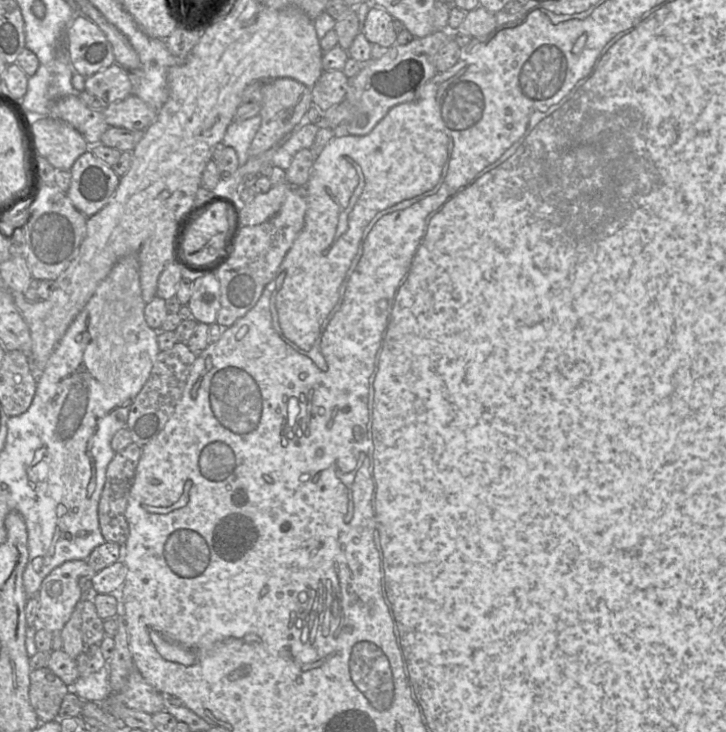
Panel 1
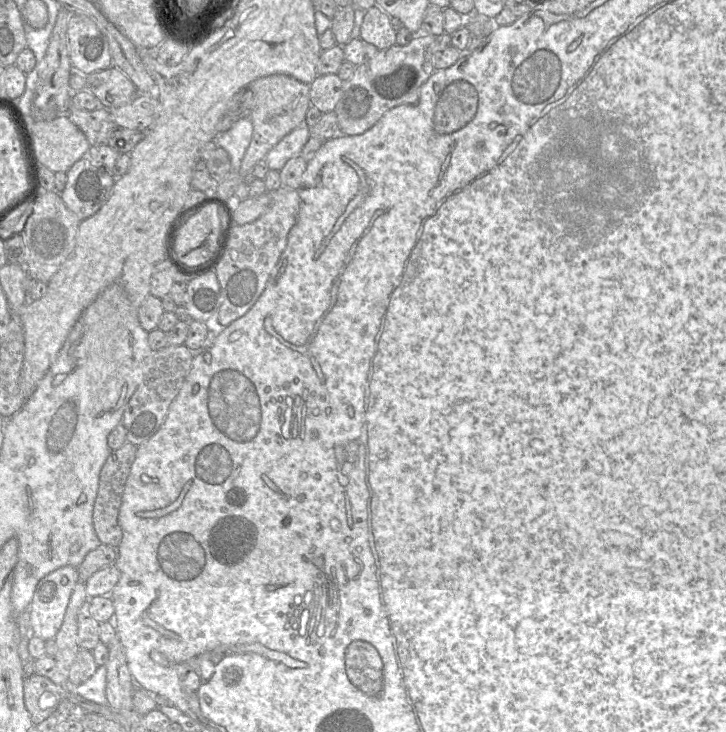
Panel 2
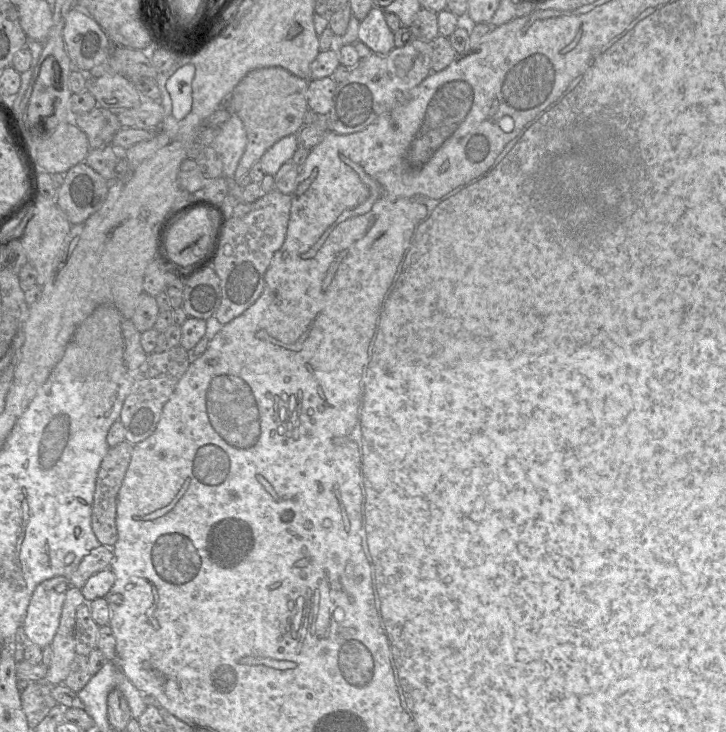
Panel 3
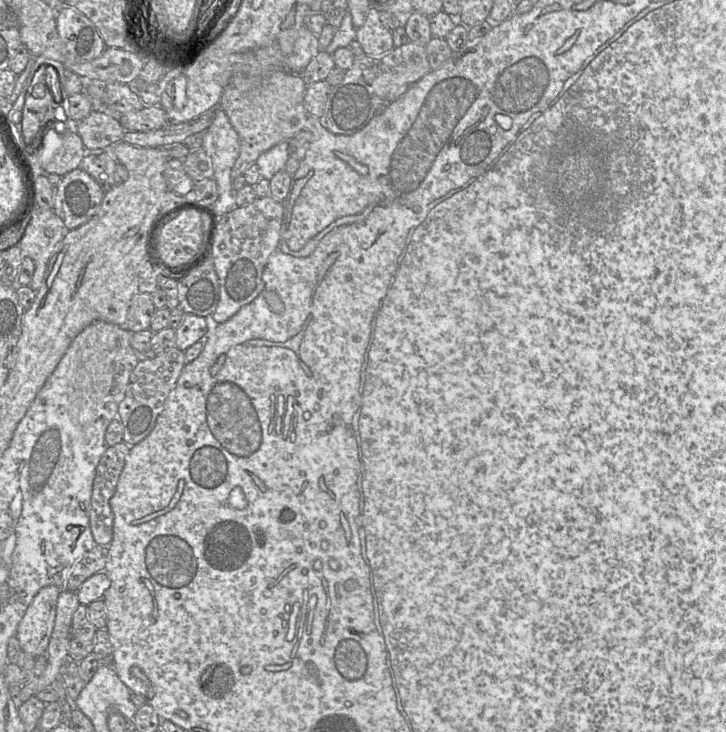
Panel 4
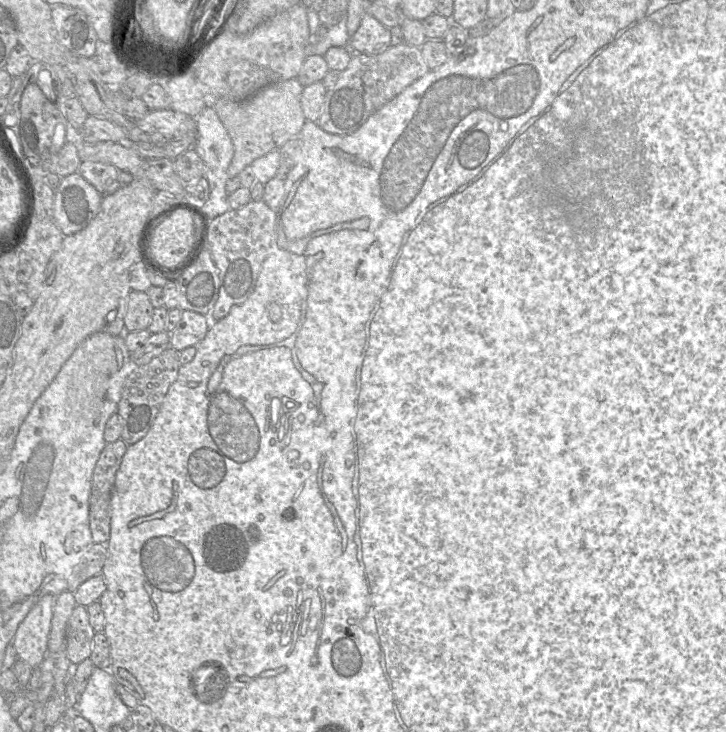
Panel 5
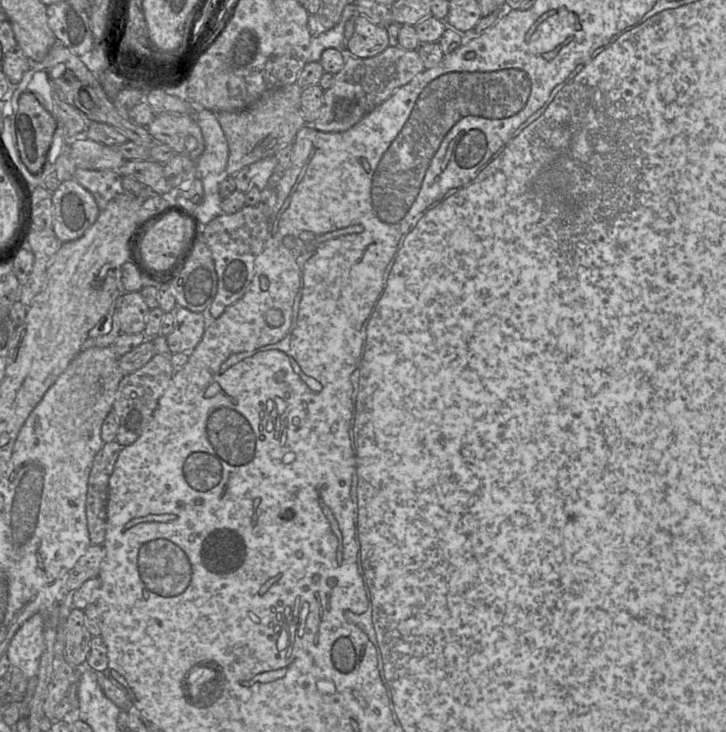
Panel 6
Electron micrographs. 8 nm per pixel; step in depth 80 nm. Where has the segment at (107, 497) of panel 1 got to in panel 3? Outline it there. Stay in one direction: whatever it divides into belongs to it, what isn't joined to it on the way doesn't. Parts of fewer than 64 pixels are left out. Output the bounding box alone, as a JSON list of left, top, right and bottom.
[92,440,133,548]

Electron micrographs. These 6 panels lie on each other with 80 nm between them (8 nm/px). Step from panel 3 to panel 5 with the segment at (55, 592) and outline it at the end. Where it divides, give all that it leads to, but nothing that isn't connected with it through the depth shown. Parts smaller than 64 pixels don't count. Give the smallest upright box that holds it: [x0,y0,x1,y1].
[12,595,56,667]

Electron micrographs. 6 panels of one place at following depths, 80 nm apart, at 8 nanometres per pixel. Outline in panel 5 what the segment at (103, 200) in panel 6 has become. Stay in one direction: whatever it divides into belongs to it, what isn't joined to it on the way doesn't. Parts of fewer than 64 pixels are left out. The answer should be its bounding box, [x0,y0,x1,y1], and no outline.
[78,161,120,196]

